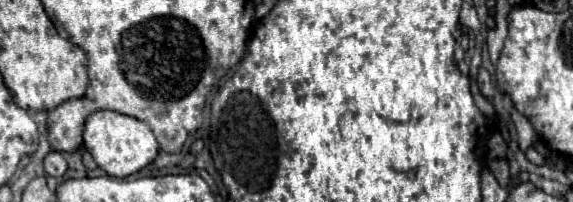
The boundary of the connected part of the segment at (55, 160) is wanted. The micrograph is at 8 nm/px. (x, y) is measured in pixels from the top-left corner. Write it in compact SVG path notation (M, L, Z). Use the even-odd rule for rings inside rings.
M50 152L46 158L44 158L44 170L48 176L54 176L54 178L62 178L68 170L66 166L66 160L62 158L62 154L58 152Z

